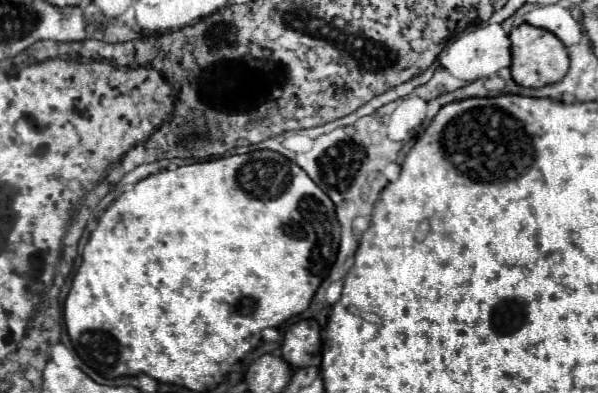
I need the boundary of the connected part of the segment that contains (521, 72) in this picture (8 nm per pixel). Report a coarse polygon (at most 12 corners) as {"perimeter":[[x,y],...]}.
{"perimeter":[[523,23],[511,31],[517,85],[557,83],[567,49],[549,31]]}

